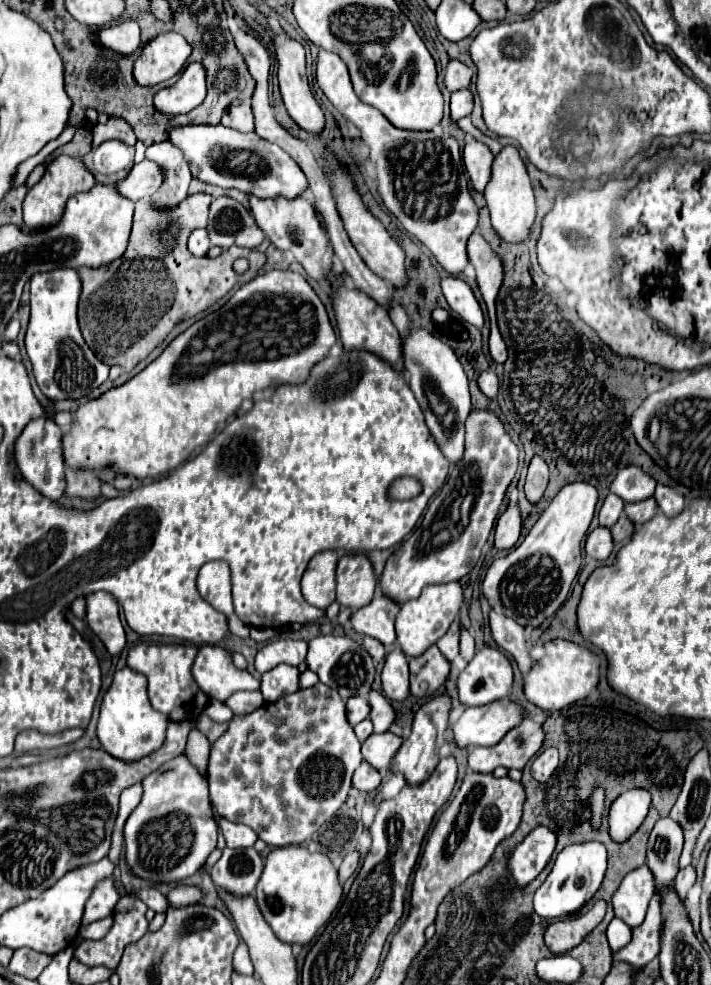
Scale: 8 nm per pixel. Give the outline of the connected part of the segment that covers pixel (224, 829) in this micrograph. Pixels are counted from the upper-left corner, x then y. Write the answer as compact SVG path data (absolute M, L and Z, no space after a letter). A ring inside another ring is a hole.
M225 818L219 820L219 830L225 836L225 842L227 842L229 848L249 848L257 840L257 834L251 828L235 824L235 822L229 822Z

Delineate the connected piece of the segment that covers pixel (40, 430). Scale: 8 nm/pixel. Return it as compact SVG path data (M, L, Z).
M29 424L15 442L15 460L21 476L49 500L59 500L65 494L65 460L61 452L61 438L63 432L55 424Z

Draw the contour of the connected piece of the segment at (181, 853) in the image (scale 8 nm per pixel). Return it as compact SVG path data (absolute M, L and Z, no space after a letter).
M187 754L175 756L167 762L167 768L145 776L143 798L125 824L125 862L135 878L149 884L177 884L193 876L205 864L207 856L217 846L219 834L207 782L207 776L191 764Z

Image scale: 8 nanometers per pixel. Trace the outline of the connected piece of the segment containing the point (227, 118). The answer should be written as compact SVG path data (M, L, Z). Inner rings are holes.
M243 102L241 108L227 108L223 118L221 118L221 124L237 128L241 132L253 132L255 130L255 120L253 120L251 104Z

